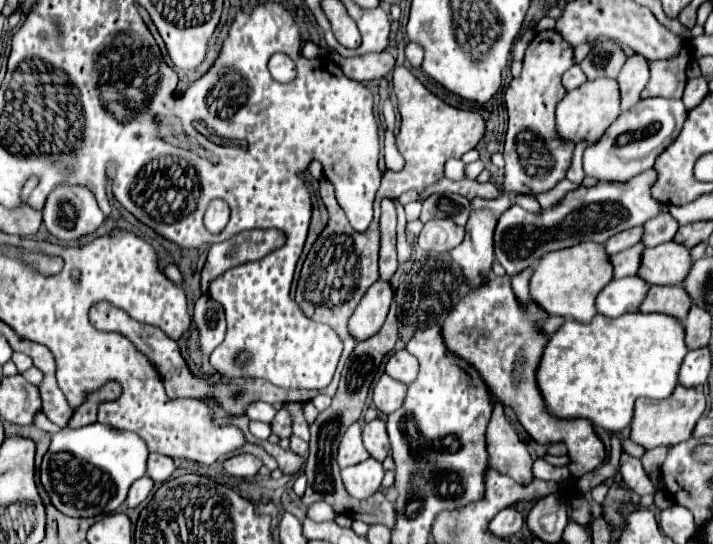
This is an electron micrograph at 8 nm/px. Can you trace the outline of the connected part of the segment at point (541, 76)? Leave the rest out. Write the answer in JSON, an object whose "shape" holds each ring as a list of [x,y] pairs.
{"shape":[[[557,30],[537,32],[525,50],[523,72],[505,90],[509,128],[505,138],[505,190],[515,194],[541,194],[565,178],[573,144],[565,144],[555,132],[555,106],[567,94],[561,76],[575,64],[573,46]]]}

